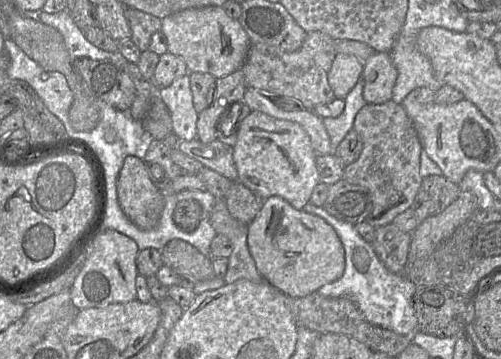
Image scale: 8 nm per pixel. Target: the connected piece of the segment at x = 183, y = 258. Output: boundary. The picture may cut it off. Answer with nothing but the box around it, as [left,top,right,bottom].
[161,239,215,283]

